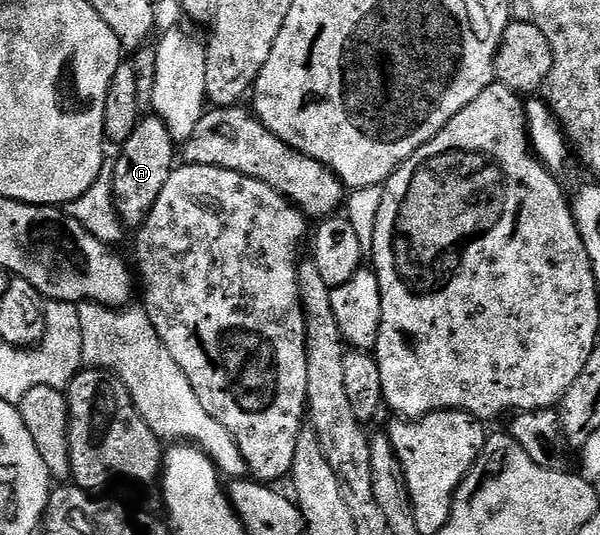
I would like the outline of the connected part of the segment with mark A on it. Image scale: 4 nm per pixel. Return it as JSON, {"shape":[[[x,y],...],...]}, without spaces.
{"shape":[[[139,118],[132,137],[128,137],[128,141],[121,144],[119,151],[122,152],[117,152],[114,161],[114,208],[123,224],[131,229],[142,226],[176,166],[174,138],[168,133],[162,119],[149,118]]]}

